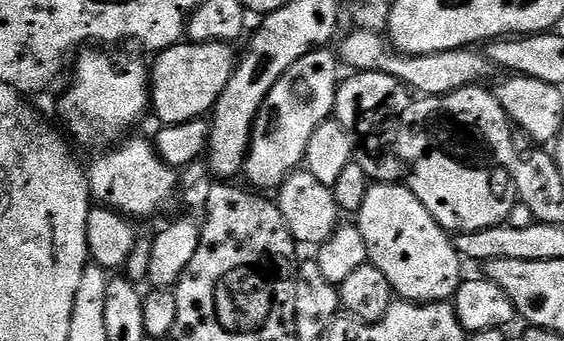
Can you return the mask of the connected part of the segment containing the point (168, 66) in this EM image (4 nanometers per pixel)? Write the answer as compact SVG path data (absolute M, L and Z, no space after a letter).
M182 41L176 43L173 47L168 47L166 51L160 52L156 56L157 59L154 63L151 63L151 74L149 77L149 97L151 100L152 114L157 114L158 124L168 125L171 123L182 123L183 121L191 121L192 119L200 119L208 116L212 112L213 107L219 101L219 97L223 93L223 89L227 89L227 81L231 81L233 71L237 68L239 62L238 52L233 52L234 48L228 43L191 43L188 41Z

